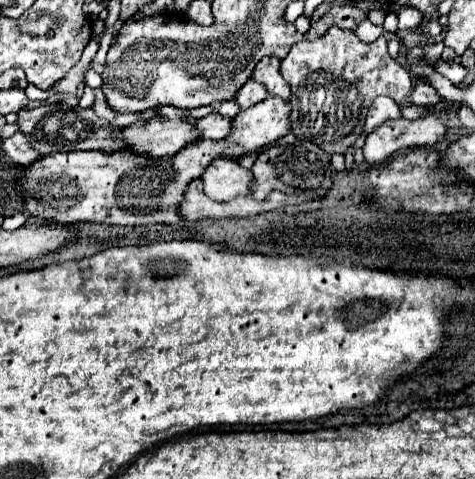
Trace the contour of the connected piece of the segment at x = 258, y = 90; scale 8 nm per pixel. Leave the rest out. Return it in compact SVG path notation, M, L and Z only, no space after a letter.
M250 79L250 81L246 81L246 85L238 91L238 95L236 95L234 99L236 99L236 103L238 103L242 109L246 109L246 107L252 107L252 105L264 101L266 97L268 97L266 87L264 87L262 83Z

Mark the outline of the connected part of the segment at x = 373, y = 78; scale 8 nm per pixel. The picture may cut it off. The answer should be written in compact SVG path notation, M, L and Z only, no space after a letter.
M336 25L330 27L330 31L316 41L304 39L304 41L296 43L290 49L288 57L282 59L280 73L292 87L292 97L290 97L292 133L298 139L308 139L308 141L316 143L328 155L332 155L332 153L344 155L348 151L348 147L362 135L368 107L378 95L390 95L396 103L404 103L408 93L412 91L410 71L404 65L398 65L388 55L384 37L378 37L374 43L362 43L350 29L340 29Z

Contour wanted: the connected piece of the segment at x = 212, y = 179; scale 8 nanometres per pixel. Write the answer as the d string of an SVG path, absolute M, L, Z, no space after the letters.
M216 159L202 173L204 193L216 201L228 201L238 195L248 195L252 175L234 159Z

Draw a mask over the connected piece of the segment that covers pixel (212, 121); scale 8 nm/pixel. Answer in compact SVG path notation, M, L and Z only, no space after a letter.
M210 113L204 119L198 119L198 131L202 139L224 139L230 133L230 117Z

